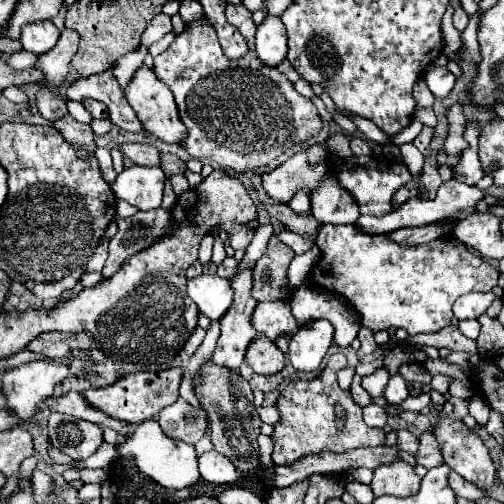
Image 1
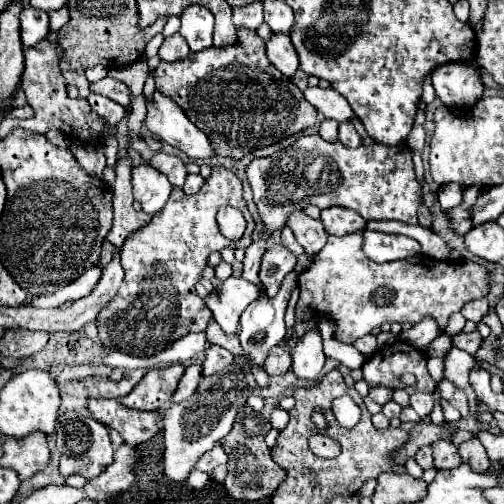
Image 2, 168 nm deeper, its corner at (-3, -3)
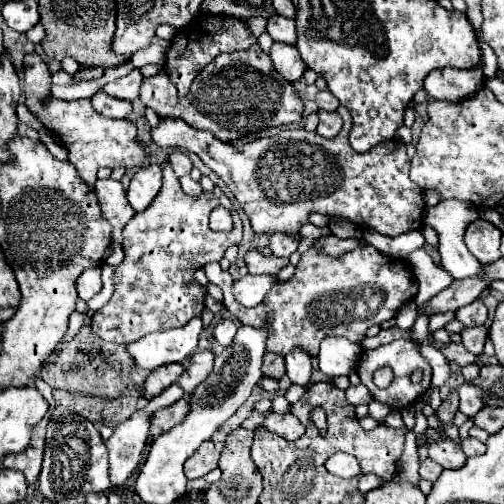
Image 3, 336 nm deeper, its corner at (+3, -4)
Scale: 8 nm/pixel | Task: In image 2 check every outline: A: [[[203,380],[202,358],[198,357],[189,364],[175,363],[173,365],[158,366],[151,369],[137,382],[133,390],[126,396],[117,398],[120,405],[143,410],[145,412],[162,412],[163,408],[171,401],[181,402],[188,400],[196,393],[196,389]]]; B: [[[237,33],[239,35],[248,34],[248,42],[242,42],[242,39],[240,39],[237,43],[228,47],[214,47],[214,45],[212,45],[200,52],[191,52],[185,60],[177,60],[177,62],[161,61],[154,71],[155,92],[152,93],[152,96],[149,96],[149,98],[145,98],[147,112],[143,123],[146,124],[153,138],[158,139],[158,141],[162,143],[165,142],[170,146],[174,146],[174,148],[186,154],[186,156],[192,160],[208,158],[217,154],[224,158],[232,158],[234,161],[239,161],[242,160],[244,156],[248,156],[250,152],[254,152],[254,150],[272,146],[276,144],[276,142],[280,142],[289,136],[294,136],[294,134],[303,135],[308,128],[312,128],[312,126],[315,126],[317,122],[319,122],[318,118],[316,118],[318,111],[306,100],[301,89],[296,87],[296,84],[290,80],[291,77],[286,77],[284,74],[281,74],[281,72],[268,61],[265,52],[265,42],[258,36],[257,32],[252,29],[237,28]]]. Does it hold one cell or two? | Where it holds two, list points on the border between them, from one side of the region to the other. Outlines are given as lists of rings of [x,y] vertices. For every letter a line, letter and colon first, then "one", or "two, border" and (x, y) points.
A: two, border (186, 364), (183, 374), (179, 378), (170, 398), (171, 400)
B: two, border (155, 90), (157, 89), (174, 100), (183, 113), (207, 136), (210, 147), (215, 153)

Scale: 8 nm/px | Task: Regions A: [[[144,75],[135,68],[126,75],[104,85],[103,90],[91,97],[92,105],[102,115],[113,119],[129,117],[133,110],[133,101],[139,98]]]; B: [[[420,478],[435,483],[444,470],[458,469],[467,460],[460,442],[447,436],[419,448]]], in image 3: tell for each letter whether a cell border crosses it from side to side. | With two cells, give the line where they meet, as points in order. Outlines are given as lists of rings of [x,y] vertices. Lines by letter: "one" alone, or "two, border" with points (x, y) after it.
A: two, border (102, 90), (117, 98), (123, 98), (132, 102)
B: two, border (426, 448), (425, 453), (445, 469)

